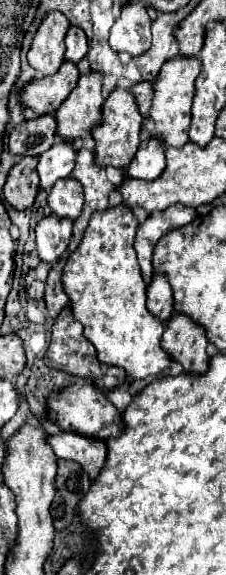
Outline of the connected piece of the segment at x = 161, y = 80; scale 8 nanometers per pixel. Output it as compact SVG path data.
M173 56L161 66L161 72L155 80L155 96L149 118L155 120L153 136L161 136L167 146L181 148L189 142L189 124L191 124L191 100L195 92L195 78L201 74L201 60L195 56Z

